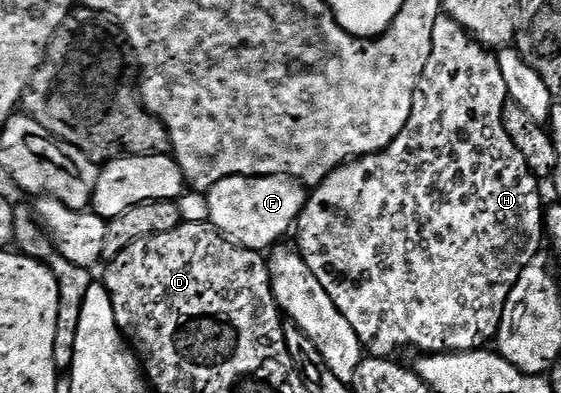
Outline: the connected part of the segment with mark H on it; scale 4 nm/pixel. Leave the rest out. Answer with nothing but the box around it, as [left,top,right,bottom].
[297,16,545,357]

